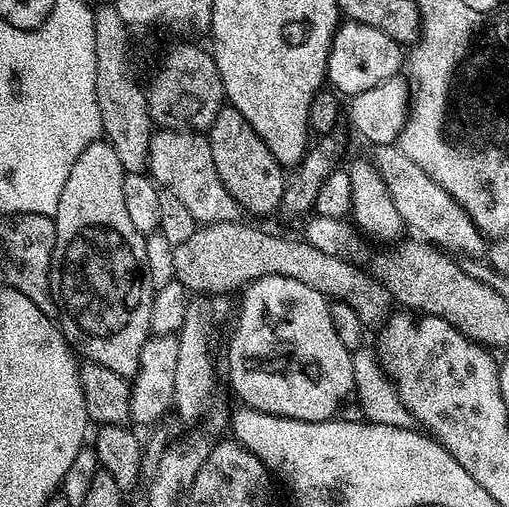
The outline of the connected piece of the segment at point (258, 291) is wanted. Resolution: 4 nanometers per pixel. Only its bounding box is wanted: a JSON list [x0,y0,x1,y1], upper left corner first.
[226,275,354,423]

